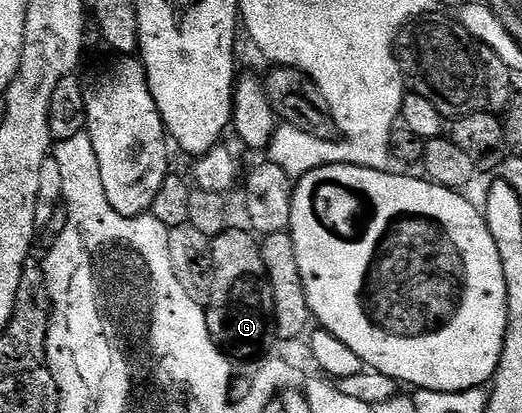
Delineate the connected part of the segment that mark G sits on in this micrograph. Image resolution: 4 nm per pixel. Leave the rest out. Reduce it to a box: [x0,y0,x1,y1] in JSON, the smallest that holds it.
[209,273,275,359]

